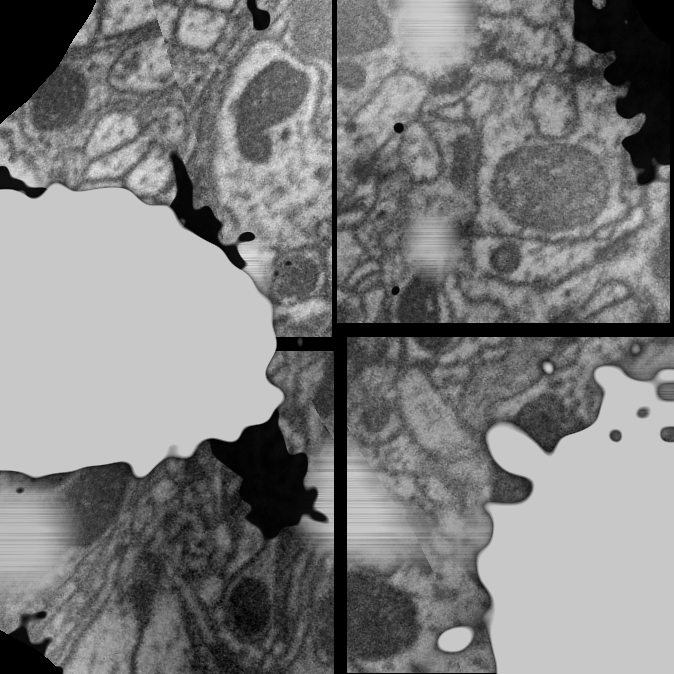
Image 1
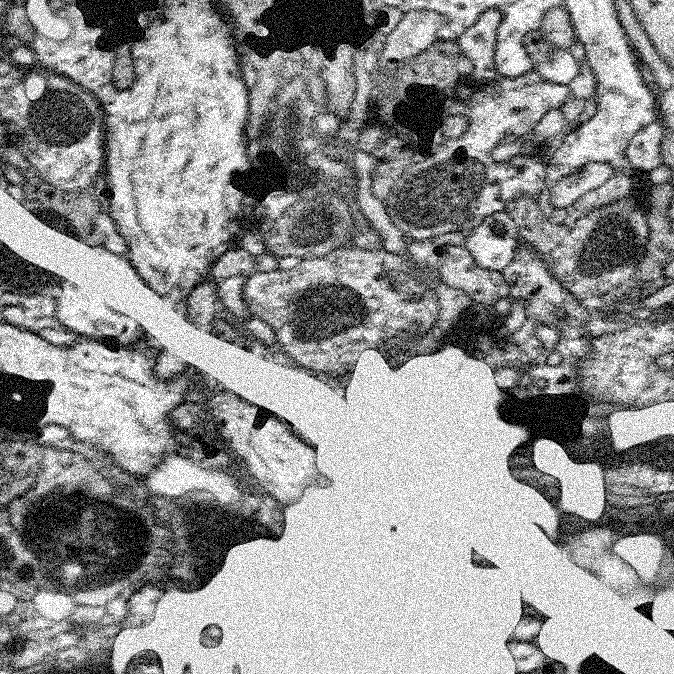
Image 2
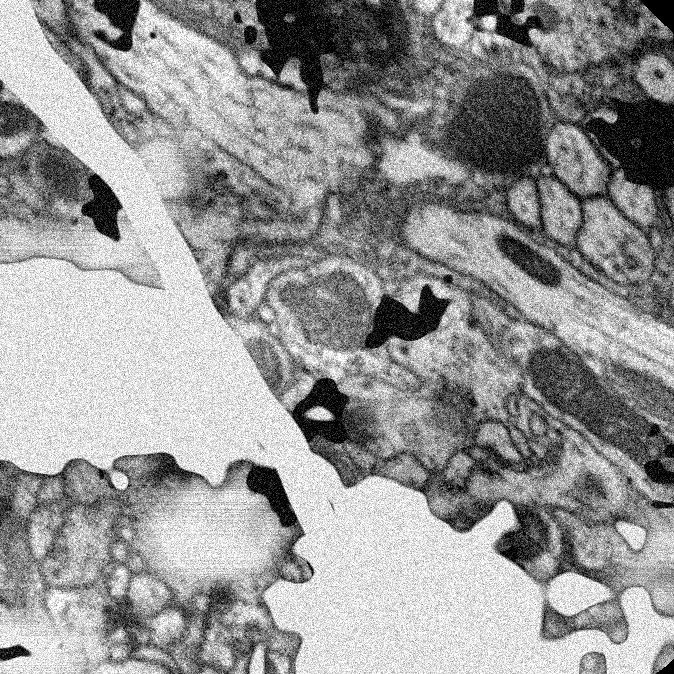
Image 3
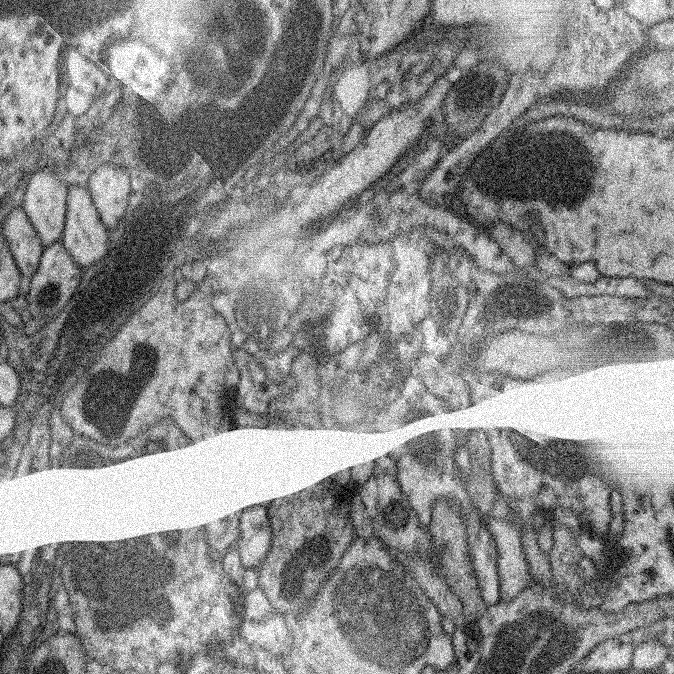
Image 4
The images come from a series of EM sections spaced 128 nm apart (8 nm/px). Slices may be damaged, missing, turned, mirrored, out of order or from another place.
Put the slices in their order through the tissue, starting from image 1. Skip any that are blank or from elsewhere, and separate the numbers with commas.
1, 4, 2, 3

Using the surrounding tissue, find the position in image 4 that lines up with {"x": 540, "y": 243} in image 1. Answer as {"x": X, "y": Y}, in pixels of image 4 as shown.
{"x": 411, "y": 563}

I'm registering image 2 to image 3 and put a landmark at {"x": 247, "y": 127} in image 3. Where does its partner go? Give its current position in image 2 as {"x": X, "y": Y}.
{"x": 104, "y": 390}

